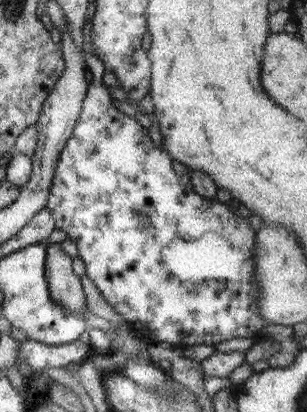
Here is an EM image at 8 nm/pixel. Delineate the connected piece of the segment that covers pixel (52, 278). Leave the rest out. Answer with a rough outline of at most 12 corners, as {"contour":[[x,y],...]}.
{"contour":[[46,243],[45,275],[52,298],[84,317],[85,294],[72,257]]}

